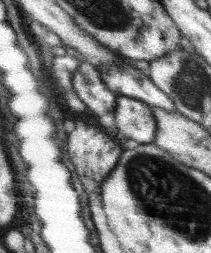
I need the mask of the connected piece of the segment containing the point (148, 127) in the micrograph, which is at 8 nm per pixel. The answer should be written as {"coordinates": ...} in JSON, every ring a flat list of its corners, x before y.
{"coordinates":[[117,97,114,112,118,135,122,138,148,144,156,137,157,120,149,104,130,97]]}

